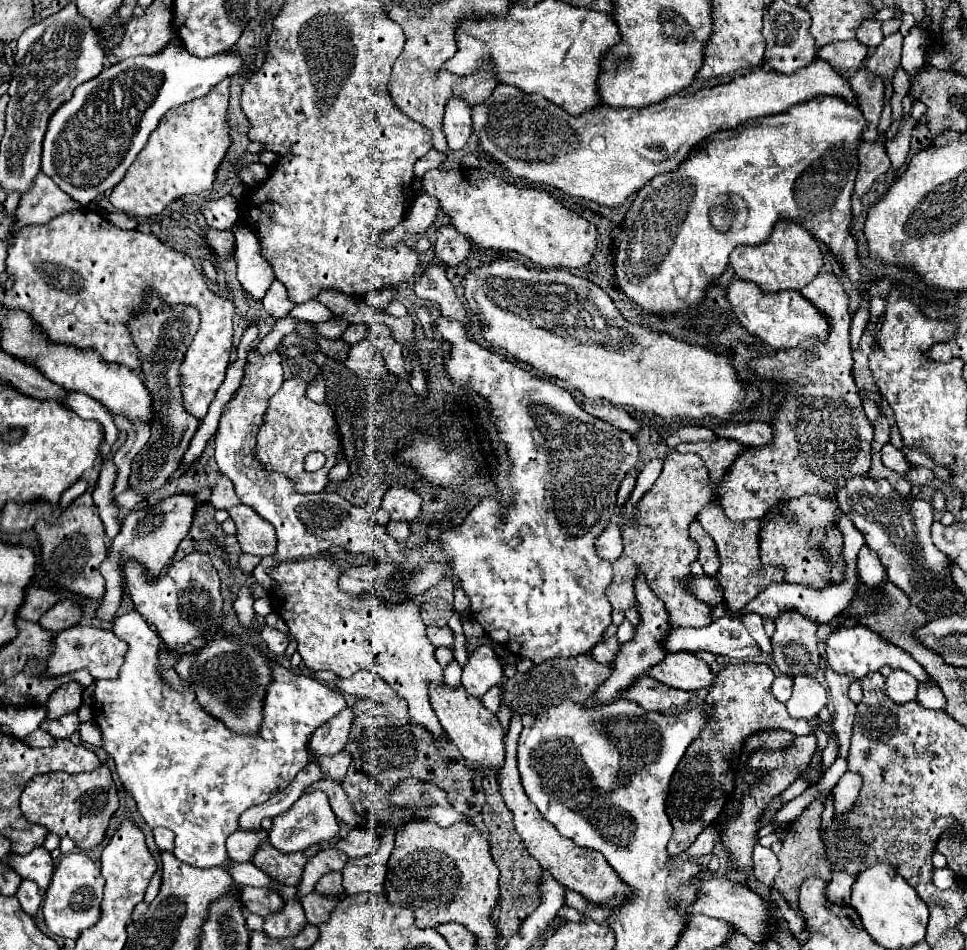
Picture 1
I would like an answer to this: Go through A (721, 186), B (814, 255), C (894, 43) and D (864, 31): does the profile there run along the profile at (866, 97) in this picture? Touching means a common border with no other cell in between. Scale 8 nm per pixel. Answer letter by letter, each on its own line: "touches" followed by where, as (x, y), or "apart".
A: touches (865, 120)
B: apart
C: touches (874, 74)
D: apart

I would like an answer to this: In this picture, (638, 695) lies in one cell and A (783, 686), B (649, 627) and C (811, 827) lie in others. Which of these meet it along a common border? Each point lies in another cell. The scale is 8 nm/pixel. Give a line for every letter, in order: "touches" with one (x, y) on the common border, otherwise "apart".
A: apart
B: touches (632, 684)
C: apart

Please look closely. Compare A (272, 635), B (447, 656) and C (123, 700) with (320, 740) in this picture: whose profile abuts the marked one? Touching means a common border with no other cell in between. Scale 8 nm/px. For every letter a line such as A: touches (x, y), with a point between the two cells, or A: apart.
A: apart
B: apart
C: touches (317, 728)

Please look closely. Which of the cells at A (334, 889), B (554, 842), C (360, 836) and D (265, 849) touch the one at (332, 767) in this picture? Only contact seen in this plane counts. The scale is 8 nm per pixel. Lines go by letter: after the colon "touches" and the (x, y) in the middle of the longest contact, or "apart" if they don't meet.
A: apart
B: apart
C: apart
D: apart

